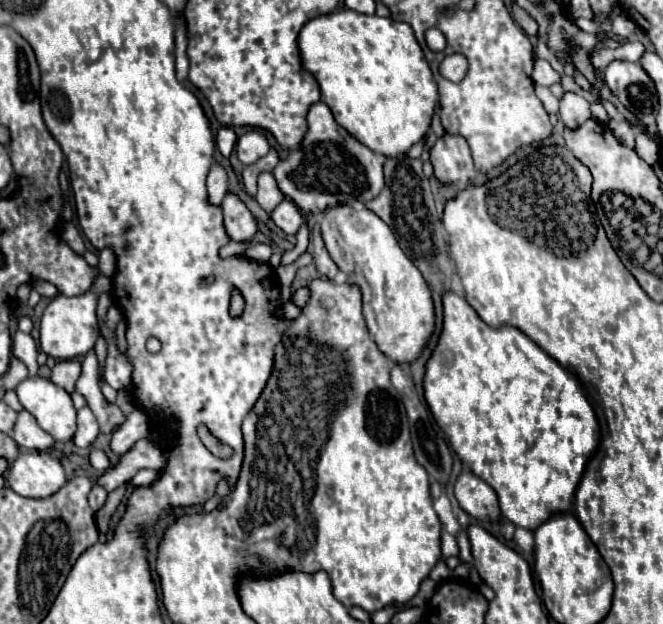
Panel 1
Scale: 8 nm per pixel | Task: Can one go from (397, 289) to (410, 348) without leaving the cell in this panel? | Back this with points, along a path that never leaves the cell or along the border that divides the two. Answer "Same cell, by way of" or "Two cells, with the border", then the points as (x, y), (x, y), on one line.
Same cell, by way of (411, 336)

